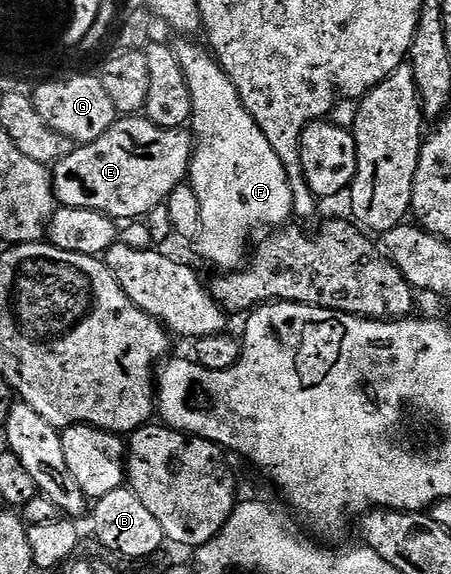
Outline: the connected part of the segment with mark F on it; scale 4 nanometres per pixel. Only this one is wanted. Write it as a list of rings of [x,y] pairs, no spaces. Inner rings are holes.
[[[193,39],[179,41],[173,49],[192,94],[189,127],[195,142],[188,183],[200,202],[202,223],[196,247],[208,263],[229,274],[247,263],[254,228],[282,226],[289,221],[286,219],[294,216],[292,190],[280,158],[276,158],[268,138],[264,138],[260,126],[256,126],[252,114],[248,114],[222,65],[205,47],[194,44],[198,42]]]

